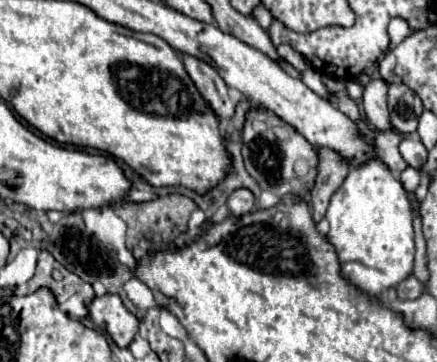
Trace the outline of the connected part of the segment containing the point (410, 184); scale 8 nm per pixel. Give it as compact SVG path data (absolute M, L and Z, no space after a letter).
M406 167L406 169L400 173L400 181L402 181L406 193L414 193L414 189L416 189L418 183L420 183L420 171L416 171L416 169L412 169L412 167Z

